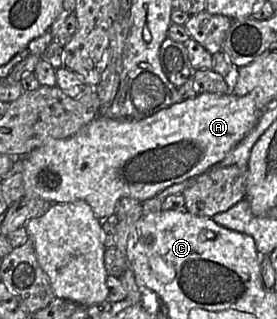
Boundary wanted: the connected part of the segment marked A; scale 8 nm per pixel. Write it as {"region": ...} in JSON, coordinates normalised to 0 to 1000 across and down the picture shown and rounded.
{"region":[[[841,288],[726,292],[513,376],[354,364],[274,420],[181,442],[87,492],[87,605],[188,639],[300,627],[361,687],[404,677],[440,621],[520,633],[617,580],[718,552],[812,498],[924,392],[942,348],[921,307]]]}

